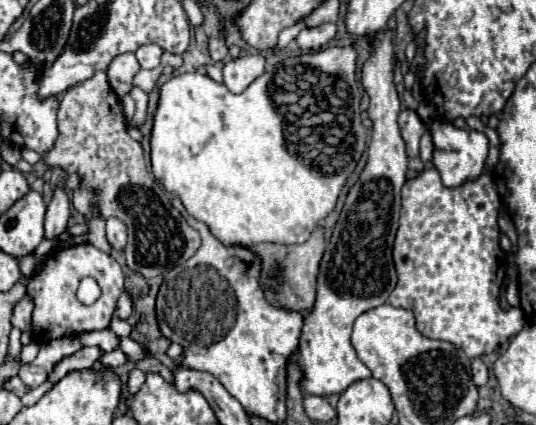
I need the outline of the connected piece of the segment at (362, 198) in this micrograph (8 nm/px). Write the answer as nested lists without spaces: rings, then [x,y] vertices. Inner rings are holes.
[[[390,29],[376,31],[370,37],[370,45],[372,45],[370,57],[362,65],[362,85],[370,97],[368,117],[372,119],[372,139],[368,145],[368,161],[366,161],[364,171],[360,173],[360,179],[348,191],[348,197],[344,201],[344,207],[342,207],[342,213],[334,227],[334,233],[330,237],[330,243],[326,245],[324,257],[320,261],[320,273],[316,279],[316,301],[314,301],[312,311],[308,311],[304,315],[298,349],[290,355],[292,359],[298,361],[302,373],[304,373],[304,377],[300,381],[302,391],[310,393],[310,395],[322,395],[322,397],[332,395],[332,393],[342,393],[352,383],[370,377],[368,367],[356,357],[356,351],[350,343],[352,323],[360,313],[386,303],[392,289],[396,287],[396,269],[392,263],[392,239],[396,235],[398,217],[400,217],[400,189],[406,181],[408,157],[406,157],[404,141],[402,141],[402,135],[400,135],[398,123],[396,123],[402,103],[400,103],[400,95],[394,85],[394,73],[392,73],[394,71],[392,31]]]

